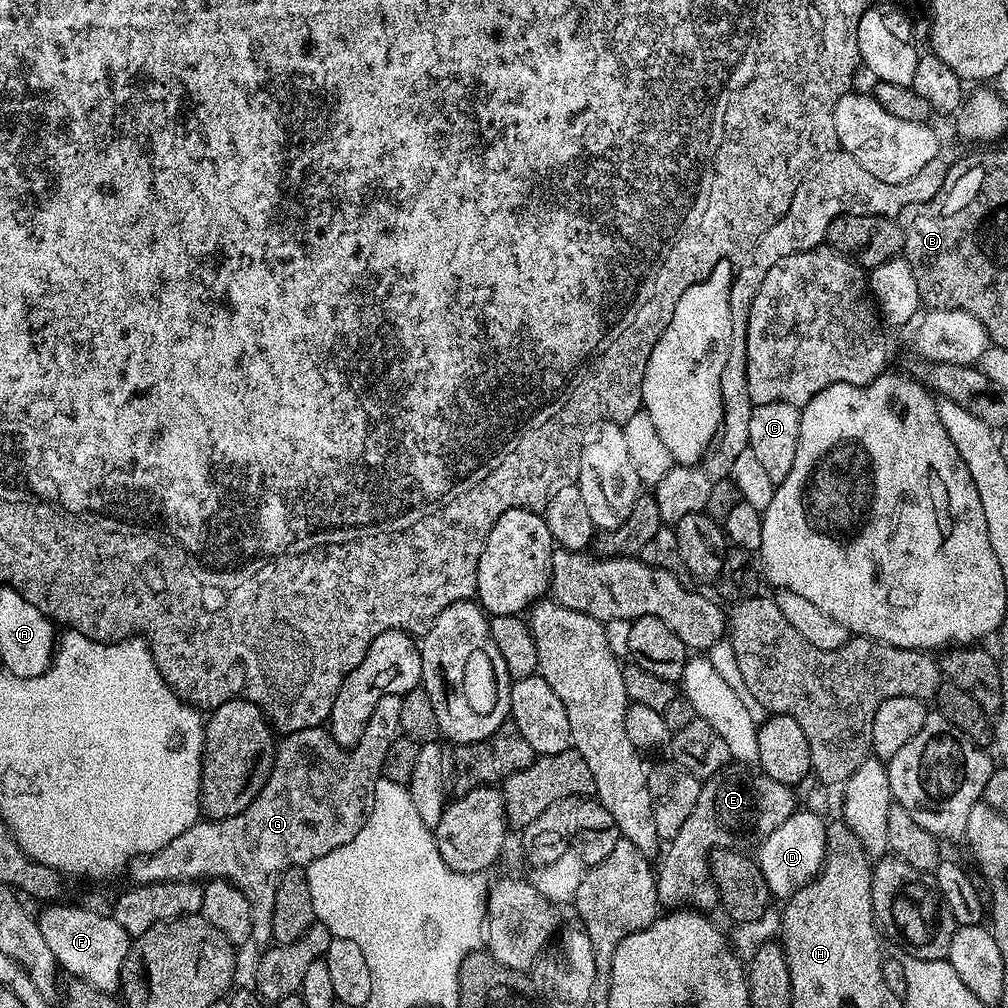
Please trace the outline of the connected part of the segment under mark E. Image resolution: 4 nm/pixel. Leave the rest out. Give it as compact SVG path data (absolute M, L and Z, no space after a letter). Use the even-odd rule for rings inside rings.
M729 762L725 768L718 770L713 776L707 777L700 785L700 793L698 794L698 802L694 802L694 810L690 810L690 818L686 818L686 823L682 826L682 830L678 830L678 834L674 834L672 840L667 841L666 847L663 849L662 855L658 860L658 867L655 869L656 874L656 889L658 890L658 898L660 899L661 905L668 910L695 910L697 912L702 912L705 914L711 913L711 908L714 910L720 908L720 895L716 889L715 884L710 882L710 873L708 871L708 858L714 848L731 848L737 842L735 840L740 840L744 836L744 831L747 828L752 828L752 832L757 838L763 838L769 836L771 832L776 829L782 822L786 822L786 818L791 816L793 812L797 811L798 804L796 804L796 796L791 787L786 784L779 784L773 780L769 780L767 776L760 774L757 775L755 771L752 773L753 769L751 767L745 766L739 762Z

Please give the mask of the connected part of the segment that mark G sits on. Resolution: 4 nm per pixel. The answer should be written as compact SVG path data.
M383 696L378 702L378 706L374 706L374 714L370 714L370 722L366 722L363 734L357 739L354 747L343 749L340 745L335 744L332 740L331 732L323 727L303 728L297 732L287 733L276 745L276 757L274 758L274 766L270 770L270 778L262 786L262 790L254 798L254 802L250 802L250 806L246 806L246 810L242 810L237 816L231 816L225 820L209 820L201 819L199 822L192 824L185 832L178 834L178 838L174 838L174 842L166 842L166 846L162 846L162 850L152 852L149 856L138 856L126 869L126 875L129 876L133 885L152 884L152 883L172 883L179 880L203 881L205 878L214 880L228 880L238 890L242 890L242 894L246 894L246 902L250 902L250 914L252 915L252 938L253 945L268 946L273 943L272 923L274 922L274 894L276 886L274 881L281 872L285 872L287 868L291 868L296 861L317 860L329 853L332 845L342 844L350 834L357 832L363 820L364 813L368 812L369 800L372 799L373 780L377 780L382 776L384 770L384 759L386 758L386 750L390 750L390 746L395 742L397 736L401 735L400 723L402 722L402 702L399 696Z

